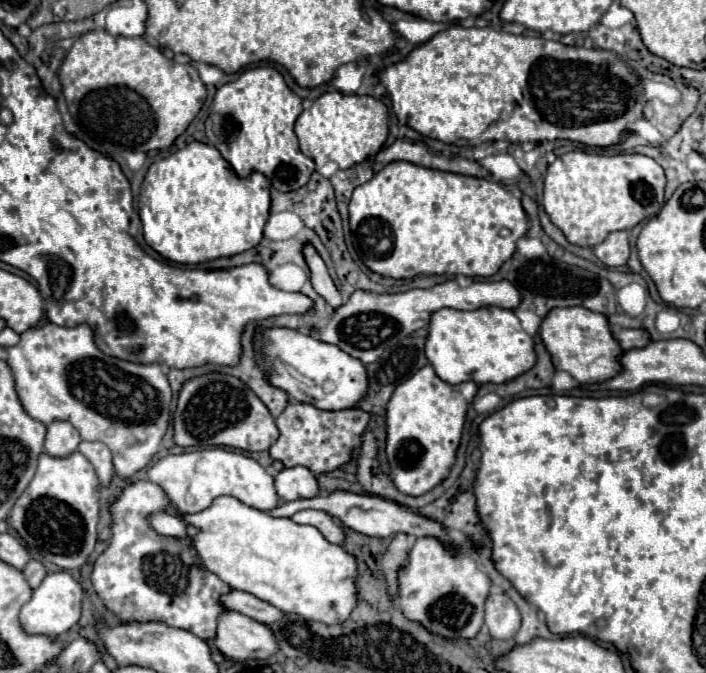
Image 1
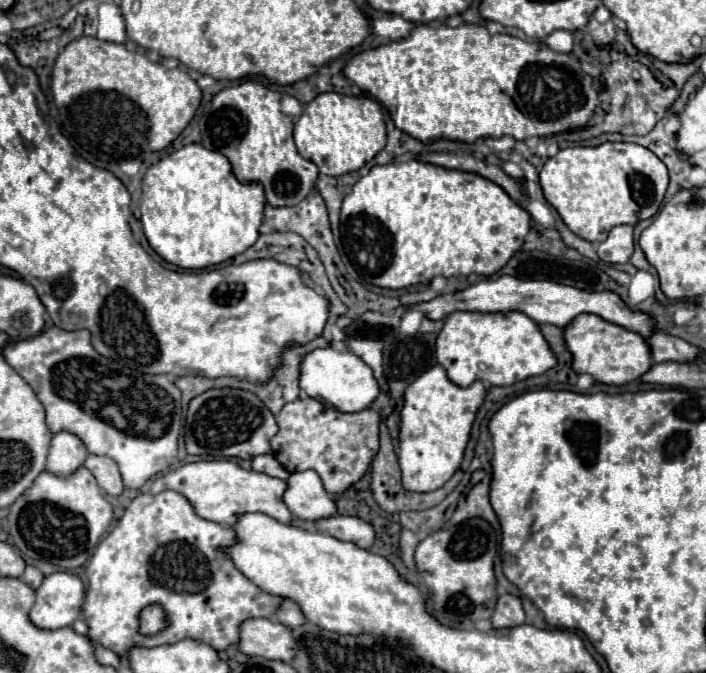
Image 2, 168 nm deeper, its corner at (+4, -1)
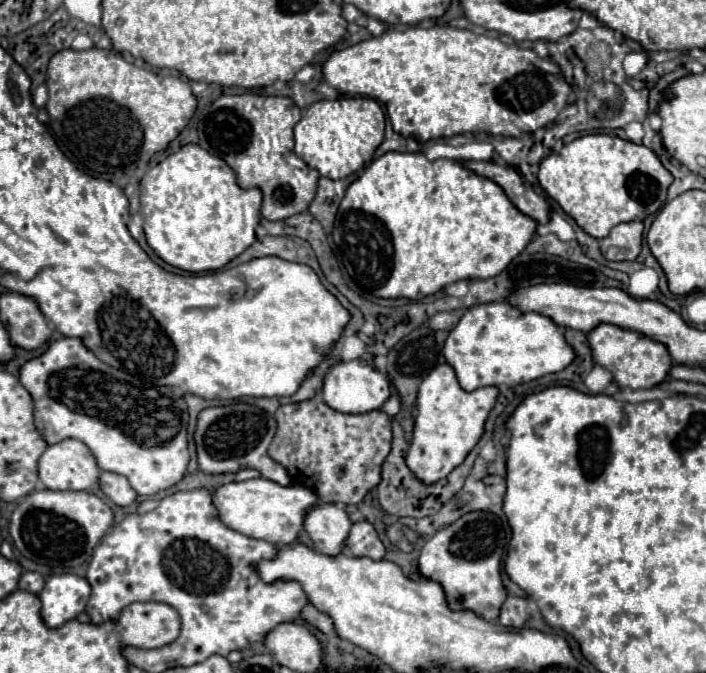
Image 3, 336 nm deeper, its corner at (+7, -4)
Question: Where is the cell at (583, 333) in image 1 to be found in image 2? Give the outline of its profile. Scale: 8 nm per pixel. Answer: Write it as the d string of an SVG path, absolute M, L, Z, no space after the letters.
M579 315L569 327L565 327L565 341L573 353L573 369L583 375L593 375L595 381L605 385L625 385L639 379L653 365L649 343L629 329L601 319L599 315Z

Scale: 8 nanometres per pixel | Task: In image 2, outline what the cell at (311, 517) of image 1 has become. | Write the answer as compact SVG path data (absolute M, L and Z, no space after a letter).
M329 517L325 521L315 523L317 529L337 537L339 541L351 541L355 545L361 545L361 549L371 549L375 543L375 529L369 521L359 517Z

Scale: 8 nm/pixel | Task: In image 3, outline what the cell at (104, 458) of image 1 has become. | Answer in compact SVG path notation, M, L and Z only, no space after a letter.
M102 470L98 476L98 486L100 490L118 506L128 506L136 500L136 492L130 488L128 480L124 476L118 476L114 472L106 472Z

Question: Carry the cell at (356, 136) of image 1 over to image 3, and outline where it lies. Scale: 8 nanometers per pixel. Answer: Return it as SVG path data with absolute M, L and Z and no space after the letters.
M338 98L338 100L320 100L316 104L312 104L302 120L294 126L294 138L296 138L296 154L314 170L320 172L320 176L330 178L330 180L340 180L346 178L354 172L358 172L360 168L364 168L370 160L374 150L380 146L382 138L384 138L384 112L378 106L376 100L372 98Z

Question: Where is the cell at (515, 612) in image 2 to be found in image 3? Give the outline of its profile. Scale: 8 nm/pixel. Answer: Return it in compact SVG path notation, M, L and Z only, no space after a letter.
M518 596L506 598L506 602L500 608L498 622L508 628L522 628L526 624L526 620L528 620L526 598L518 598Z

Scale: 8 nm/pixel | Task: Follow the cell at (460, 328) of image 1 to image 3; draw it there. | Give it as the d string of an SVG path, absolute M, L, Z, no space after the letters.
M488 302L468 308L450 330L442 352L466 392L480 386L516 386L530 382L560 372L574 360L574 352L566 344L562 330L550 318L536 312L520 312L506 302Z

